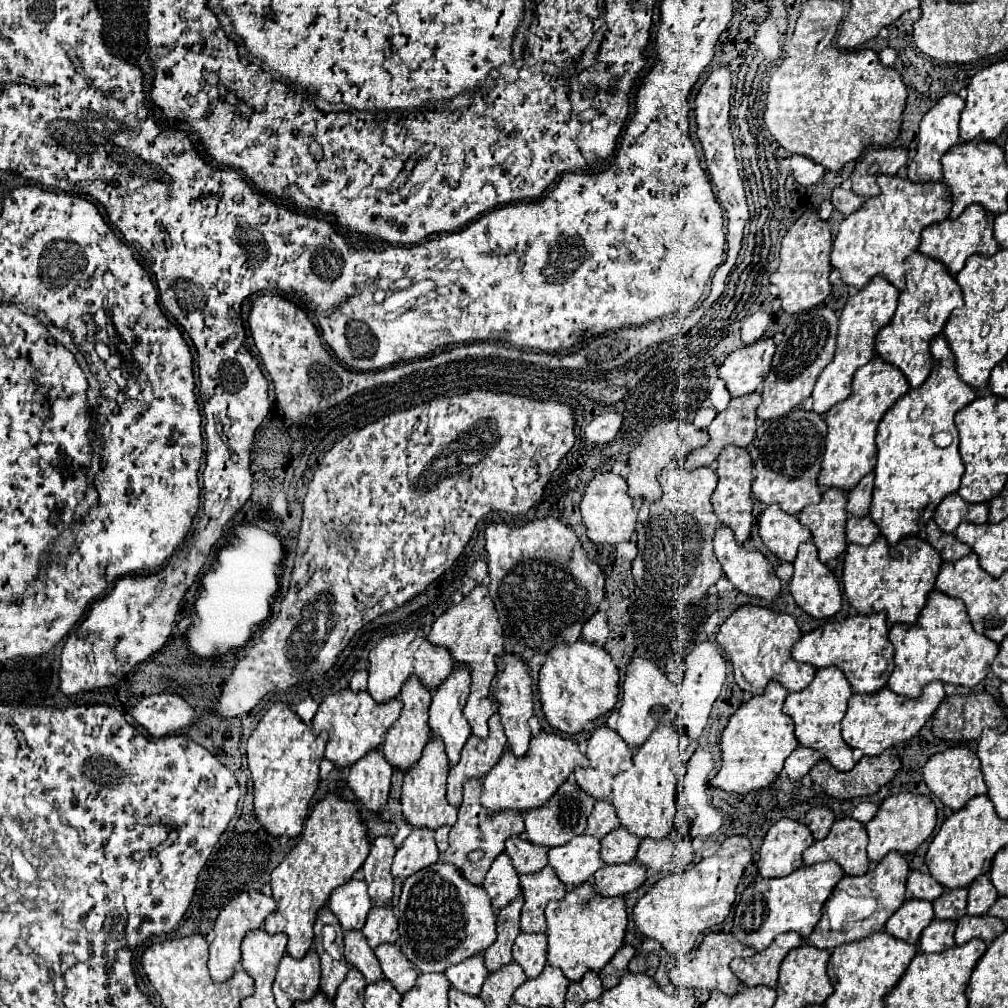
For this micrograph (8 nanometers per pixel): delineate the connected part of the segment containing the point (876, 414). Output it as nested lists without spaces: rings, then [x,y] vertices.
[[[874,356],[868,364],[856,370],[852,382],[852,396],[844,402],[832,406],[826,414],[828,434],[826,434],[826,452],[822,460],[822,470],[818,474],[818,486],[824,488],[842,488],[850,492],[866,474],[874,470],[876,462],[876,428],[884,414],[910,390],[904,374],[898,368],[882,362]]]

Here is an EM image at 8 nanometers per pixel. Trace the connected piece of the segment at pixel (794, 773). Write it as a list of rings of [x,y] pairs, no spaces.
[[[798,746],[798,748],[786,758],[784,772],[788,774],[790,780],[802,780],[818,760],[820,760],[820,754],[818,754],[816,750]]]

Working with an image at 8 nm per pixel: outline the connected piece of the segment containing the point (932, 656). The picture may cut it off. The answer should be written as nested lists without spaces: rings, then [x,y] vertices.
[[[938,590],[930,592],[928,602],[914,626],[894,624],[888,636],[896,648],[896,668],[888,680],[888,688],[894,694],[906,698],[918,698],[922,694],[922,688],[934,680],[974,688],[986,678],[992,660],[998,654],[998,644],[972,628],[962,602],[958,602],[956,598],[946,598],[946,594],[938,594]]]

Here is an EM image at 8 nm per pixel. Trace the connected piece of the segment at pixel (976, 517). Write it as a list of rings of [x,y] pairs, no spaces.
[[[950,494],[946,500],[940,502],[938,510],[934,512],[934,522],[940,530],[954,534],[960,522],[972,524],[986,524],[988,522],[988,504],[968,504],[958,494]]]

